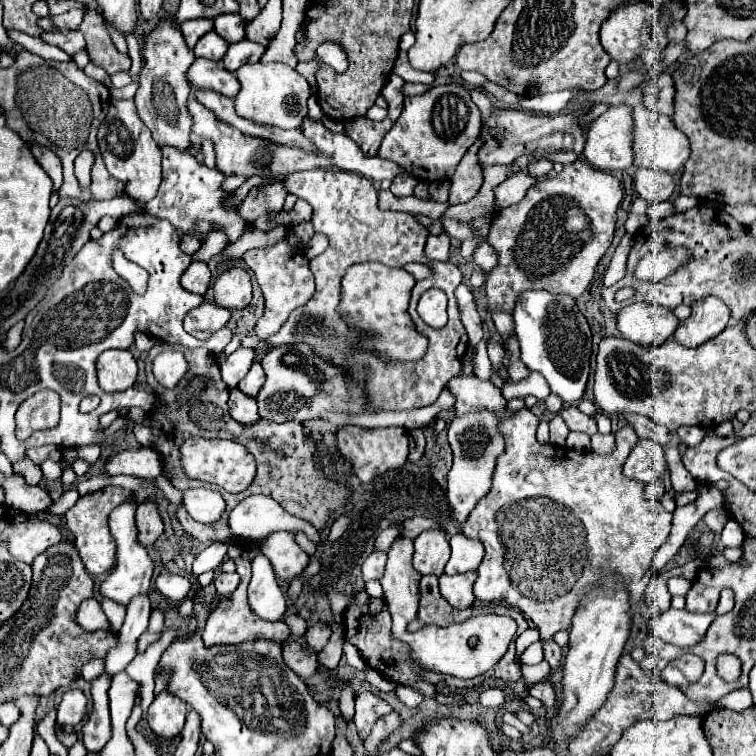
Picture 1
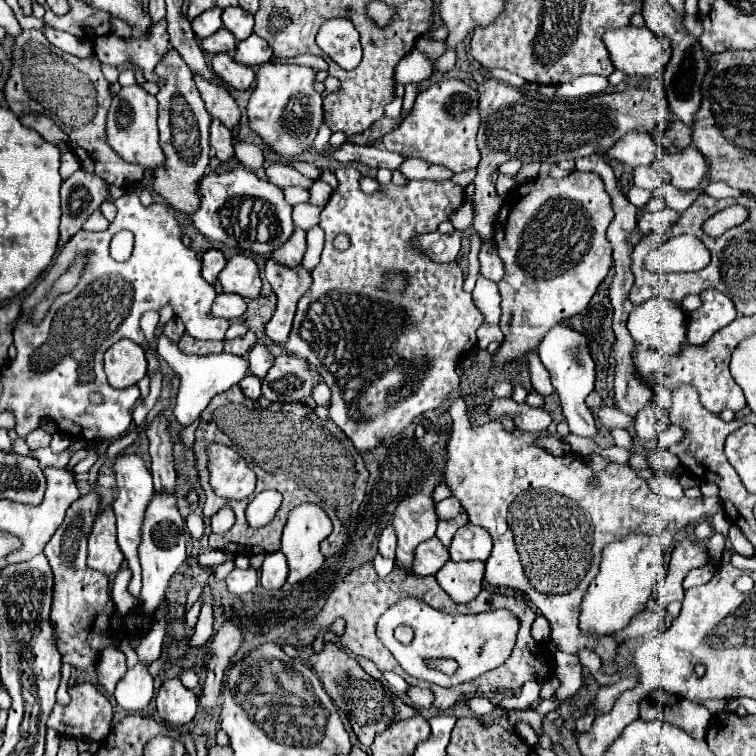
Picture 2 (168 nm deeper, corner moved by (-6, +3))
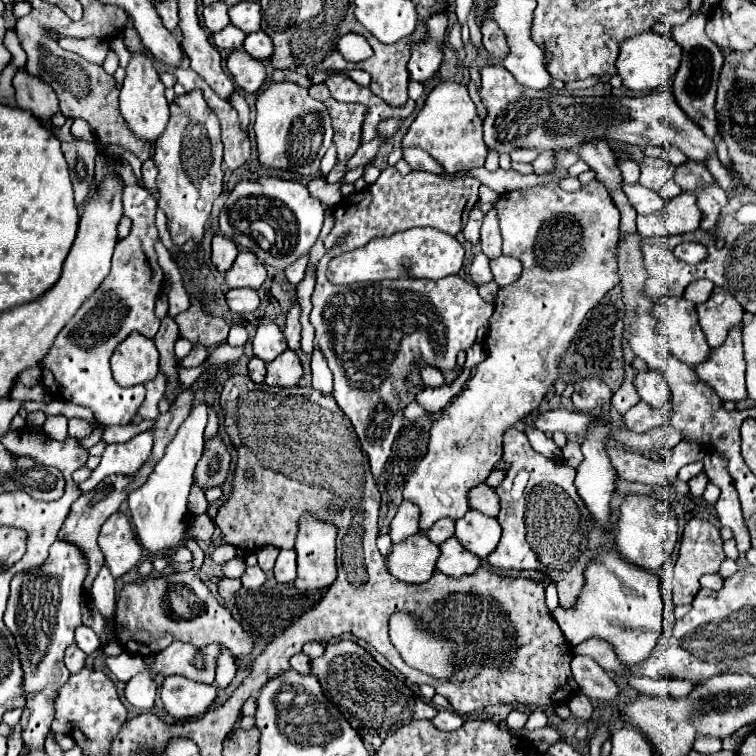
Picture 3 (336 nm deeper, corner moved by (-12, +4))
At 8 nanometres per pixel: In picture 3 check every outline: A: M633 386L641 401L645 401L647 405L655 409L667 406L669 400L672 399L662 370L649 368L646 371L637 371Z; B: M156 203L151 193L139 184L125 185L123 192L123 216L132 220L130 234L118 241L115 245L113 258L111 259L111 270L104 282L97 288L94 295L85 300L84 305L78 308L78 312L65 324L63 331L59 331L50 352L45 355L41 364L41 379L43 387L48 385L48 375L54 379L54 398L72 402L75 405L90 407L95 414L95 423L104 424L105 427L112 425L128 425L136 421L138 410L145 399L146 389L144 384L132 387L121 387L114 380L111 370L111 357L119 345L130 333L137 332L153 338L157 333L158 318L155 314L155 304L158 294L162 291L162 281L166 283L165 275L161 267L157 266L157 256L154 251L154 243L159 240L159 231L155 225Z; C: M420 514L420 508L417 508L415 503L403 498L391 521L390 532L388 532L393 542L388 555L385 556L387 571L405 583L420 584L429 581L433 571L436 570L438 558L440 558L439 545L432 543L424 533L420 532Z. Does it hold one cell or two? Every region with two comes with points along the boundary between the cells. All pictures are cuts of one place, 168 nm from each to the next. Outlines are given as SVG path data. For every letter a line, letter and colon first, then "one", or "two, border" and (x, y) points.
A: one
B: one
C: two, border (419, 532), (406, 538), (393, 542)

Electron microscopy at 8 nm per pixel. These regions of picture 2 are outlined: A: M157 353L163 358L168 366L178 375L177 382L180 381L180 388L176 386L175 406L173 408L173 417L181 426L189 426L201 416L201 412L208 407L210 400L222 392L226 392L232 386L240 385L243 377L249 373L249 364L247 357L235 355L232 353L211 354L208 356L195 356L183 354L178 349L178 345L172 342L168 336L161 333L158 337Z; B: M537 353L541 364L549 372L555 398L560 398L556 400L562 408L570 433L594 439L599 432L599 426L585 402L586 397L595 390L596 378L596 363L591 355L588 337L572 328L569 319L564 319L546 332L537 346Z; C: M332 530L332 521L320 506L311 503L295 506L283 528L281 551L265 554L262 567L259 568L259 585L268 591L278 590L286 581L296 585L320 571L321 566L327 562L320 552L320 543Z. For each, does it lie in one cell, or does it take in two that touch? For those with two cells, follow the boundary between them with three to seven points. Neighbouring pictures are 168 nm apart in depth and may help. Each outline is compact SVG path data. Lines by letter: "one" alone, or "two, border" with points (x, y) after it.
A: one
B: one
C: two, border (281, 550), (288, 566), (287, 580)

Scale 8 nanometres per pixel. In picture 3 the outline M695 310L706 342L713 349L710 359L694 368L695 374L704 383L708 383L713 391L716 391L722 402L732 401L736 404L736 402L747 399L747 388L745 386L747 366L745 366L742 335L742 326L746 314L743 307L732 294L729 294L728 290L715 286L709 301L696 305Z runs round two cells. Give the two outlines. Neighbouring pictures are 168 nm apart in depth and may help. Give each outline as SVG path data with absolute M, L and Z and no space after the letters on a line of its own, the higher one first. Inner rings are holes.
M713 287L709 301L695 307L706 342L713 350L722 346L732 328L743 324L746 314L736 298L722 287Z
M742 326L732 328L724 344L712 350L710 359L694 368L695 374L716 391L722 402L736 404L748 398Z

